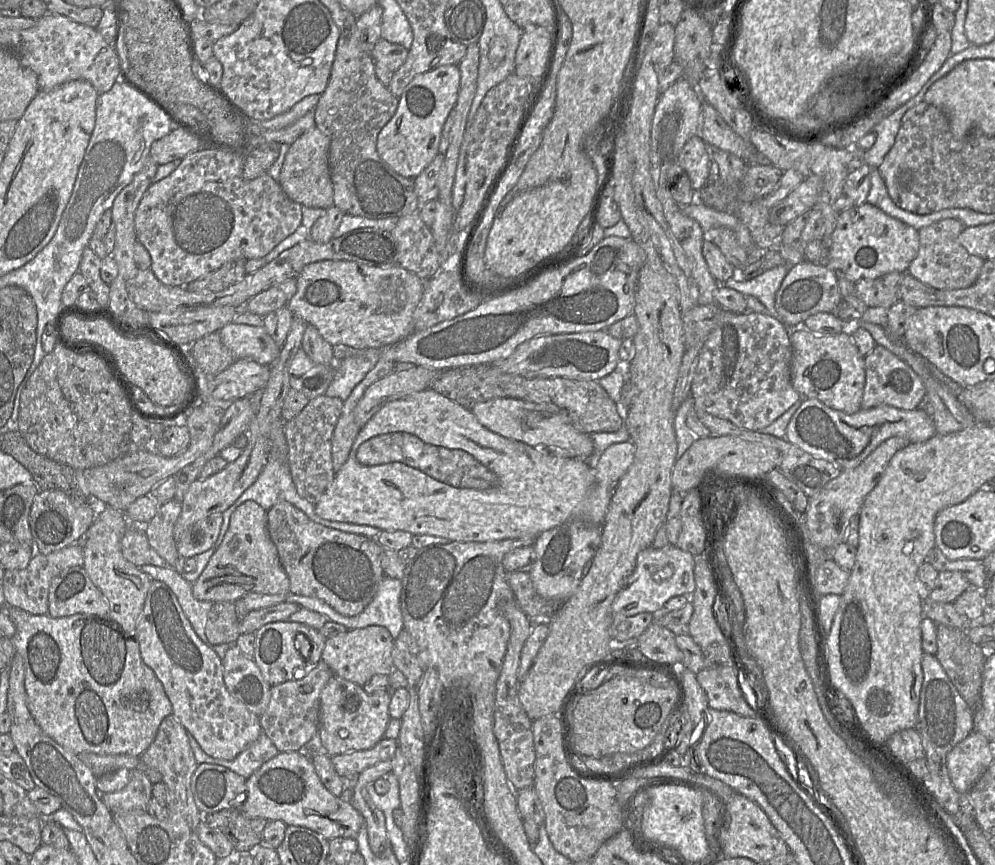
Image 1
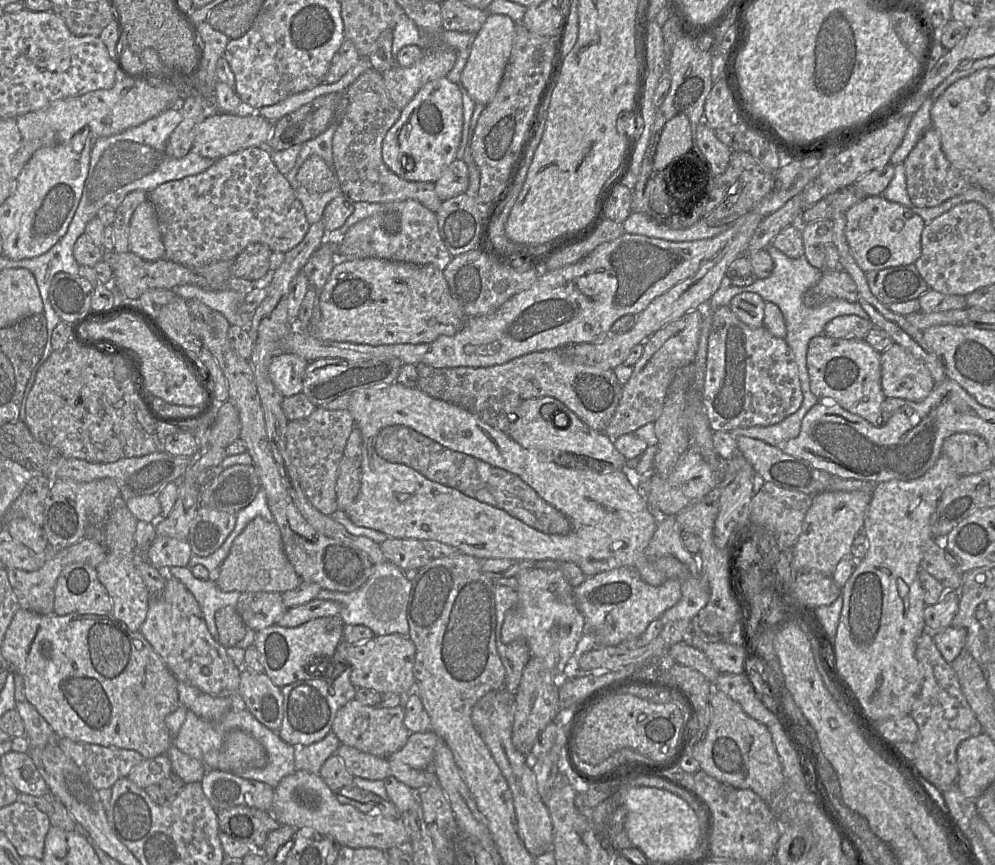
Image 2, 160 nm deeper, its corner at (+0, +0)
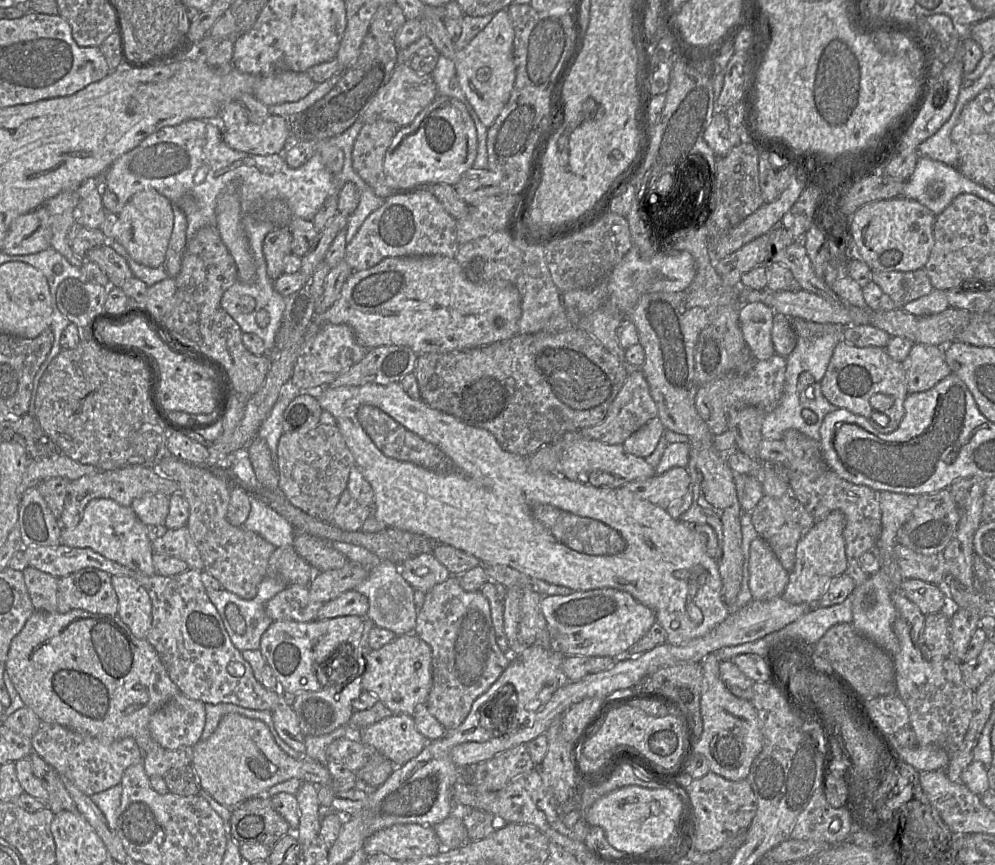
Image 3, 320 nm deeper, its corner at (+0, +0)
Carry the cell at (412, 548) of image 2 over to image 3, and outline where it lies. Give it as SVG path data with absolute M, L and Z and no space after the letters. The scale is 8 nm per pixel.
M423 553L403 562L399 565L399 572L414 590L424 593L451 576L432 553Z

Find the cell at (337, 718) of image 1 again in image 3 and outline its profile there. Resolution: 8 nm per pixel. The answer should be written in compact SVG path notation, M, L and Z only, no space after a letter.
M393 714L360 731L351 731L349 738L373 746L395 766L418 756L431 741L417 730L408 714Z

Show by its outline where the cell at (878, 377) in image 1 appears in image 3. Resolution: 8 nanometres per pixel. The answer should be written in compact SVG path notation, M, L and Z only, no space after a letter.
M914 344L908 357L902 361L902 367L909 394L927 391L952 373L945 359L944 346Z

